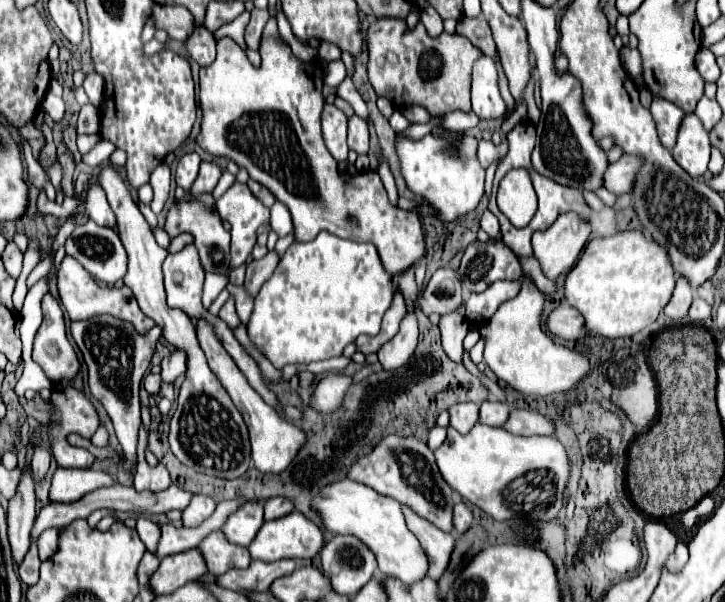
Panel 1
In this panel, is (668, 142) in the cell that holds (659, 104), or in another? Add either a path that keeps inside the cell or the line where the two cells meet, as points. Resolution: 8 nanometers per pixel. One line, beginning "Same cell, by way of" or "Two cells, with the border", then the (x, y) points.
Same cell, by way of (665, 126)

